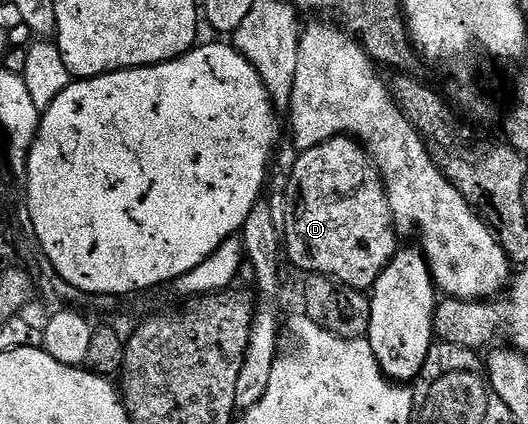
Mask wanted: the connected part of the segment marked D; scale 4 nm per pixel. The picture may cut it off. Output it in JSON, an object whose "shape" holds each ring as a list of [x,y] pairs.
{"shape":[[[340,137],[328,140],[311,150],[303,150],[297,155],[298,159],[294,162],[294,167],[290,170],[290,183],[286,186],[286,222],[284,218],[284,254],[298,270],[307,270],[307,275],[323,274],[325,278],[333,278],[334,281],[342,283],[344,286],[350,286],[354,290],[363,292],[373,291],[376,280],[382,275],[388,263],[392,261],[395,254],[400,249],[400,235],[394,228],[394,217],[392,208],[388,204],[386,189],[382,183],[382,177],[377,168],[374,167],[374,161],[367,154],[365,146],[361,142],[348,138]]]}

